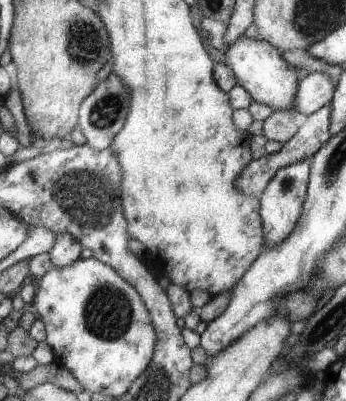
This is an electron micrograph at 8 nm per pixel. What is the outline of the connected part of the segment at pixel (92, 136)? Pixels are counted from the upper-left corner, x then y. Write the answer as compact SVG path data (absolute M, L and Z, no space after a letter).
M110 74L106 80L97 85L97 88L88 98L85 98L85 102L80 108L80 120L77 127L82 130L86 137L86 144L96 150L110 148L115 136L123 129L128 106L130 106L130 90L116 74Z

